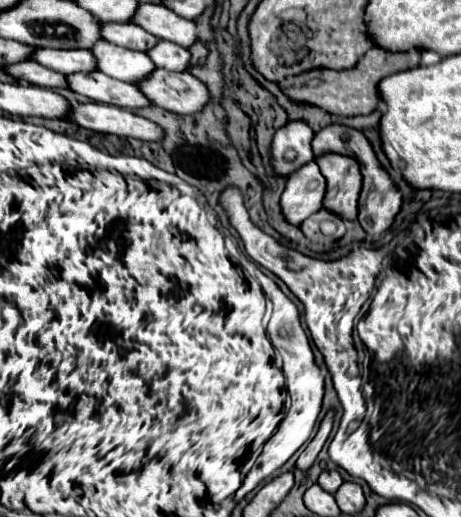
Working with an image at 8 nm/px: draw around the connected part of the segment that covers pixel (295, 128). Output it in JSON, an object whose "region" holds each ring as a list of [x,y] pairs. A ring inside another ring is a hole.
{"region":[[[302,120],[298,122],[288,122],[286,126],[282,126],[270,144],[270,164],[274,168],[274,174],[280,178],[288,178],[294,170],[298,170],[304,162],[312,160],[314,154],[310,150],[310,142],[312,142],[314,134],[310,130],[310,126]],[[294,148],[298,152],[298,160],[296,162],[286,162],[284,154],[286,150]]]}

